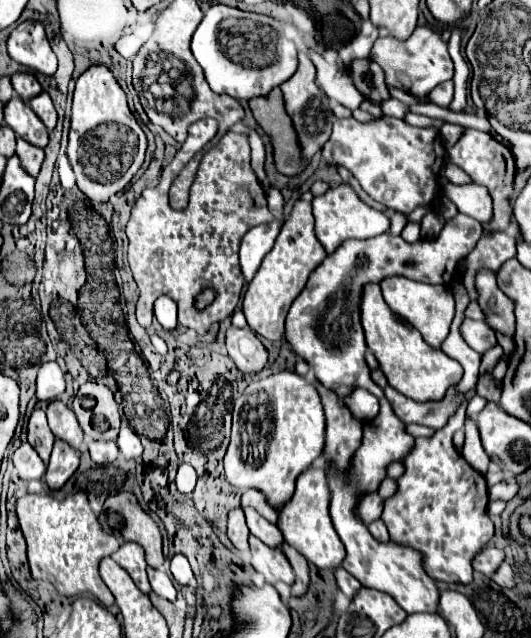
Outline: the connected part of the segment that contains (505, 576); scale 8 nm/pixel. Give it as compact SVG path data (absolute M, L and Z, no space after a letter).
M503 562L501 568L497 570L497 574L493 574L493 580L505 588L515 588L515 574L513 574L513 568L511 564Z

